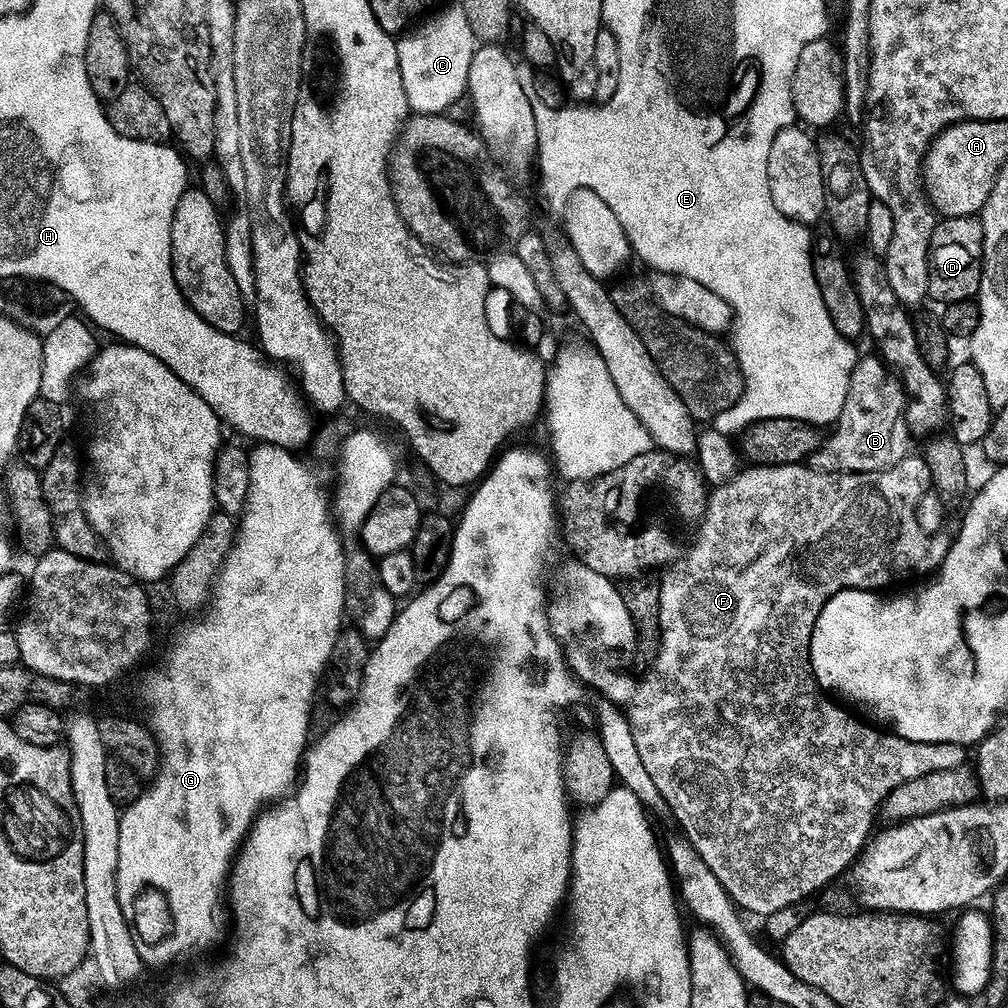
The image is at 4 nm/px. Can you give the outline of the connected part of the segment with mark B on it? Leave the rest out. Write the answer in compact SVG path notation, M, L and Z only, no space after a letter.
M876 357L872 364L863 364L861 360L856 364L860 370L853 370L850 375L845 404L836 419L837 428L828 442L830 449L821 447L808 458L813 469L845 472L881 471L909 455L912 432L906 421L906 396L904 392L894 392L901 385L898 382L893 386L880 384L880 378L888 370L879 357Z

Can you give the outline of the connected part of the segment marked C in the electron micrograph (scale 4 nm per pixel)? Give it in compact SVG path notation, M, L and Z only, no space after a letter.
M452 2L449 8L435 12L427 17L429 20L425 24L417 23L411 31L396 40L398 66L408 107L413 113L426 115L443 113L460 95L463 97L467 93L470 58L474 58L478 47L476 36L470 30L470 22L459 3Z

